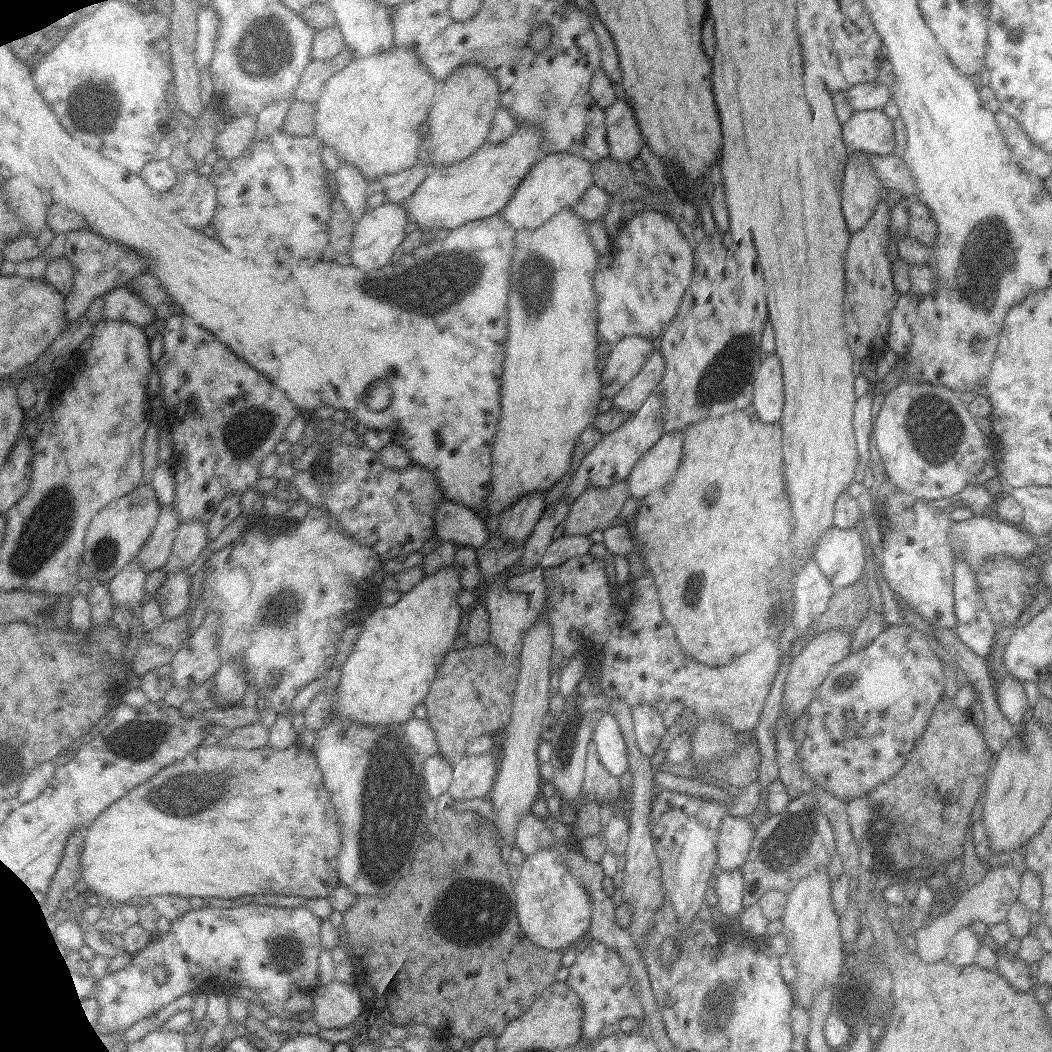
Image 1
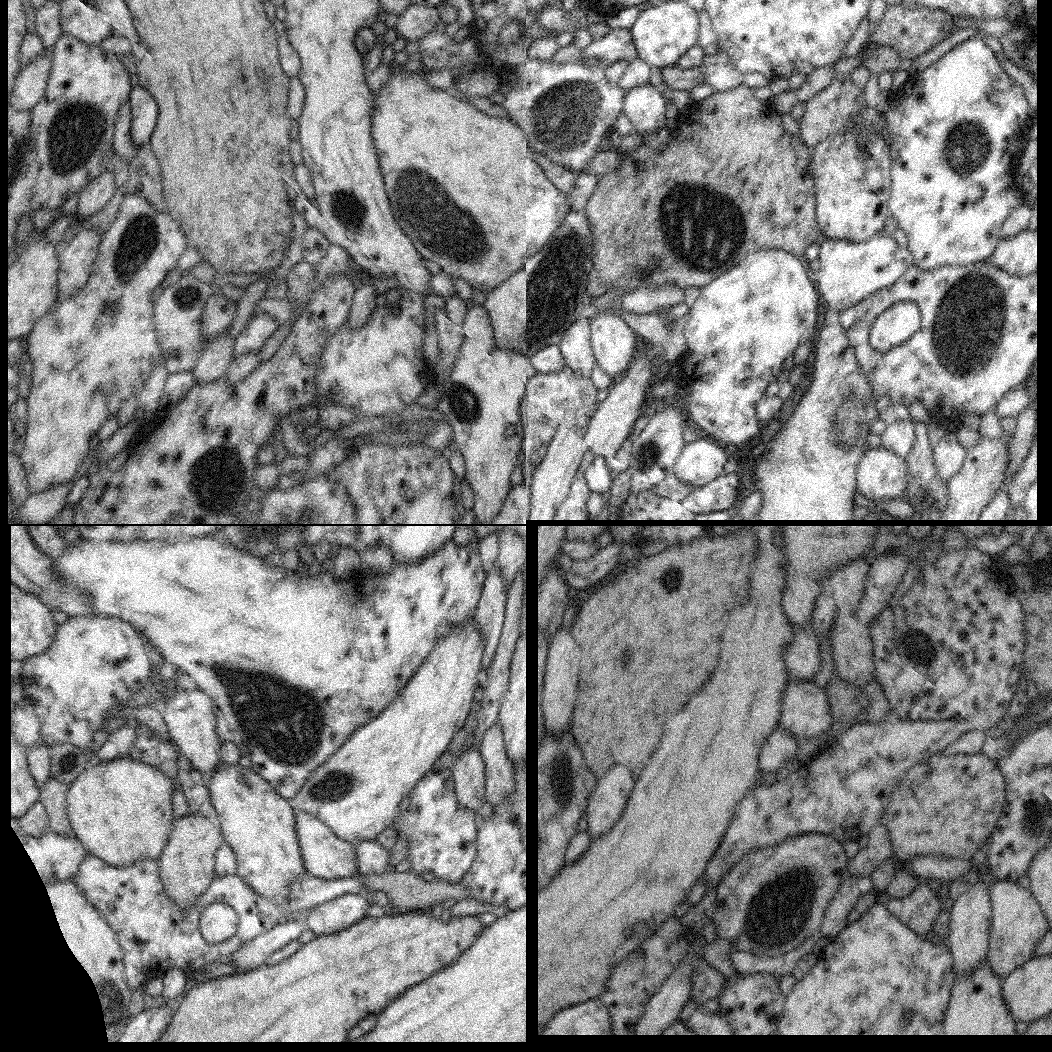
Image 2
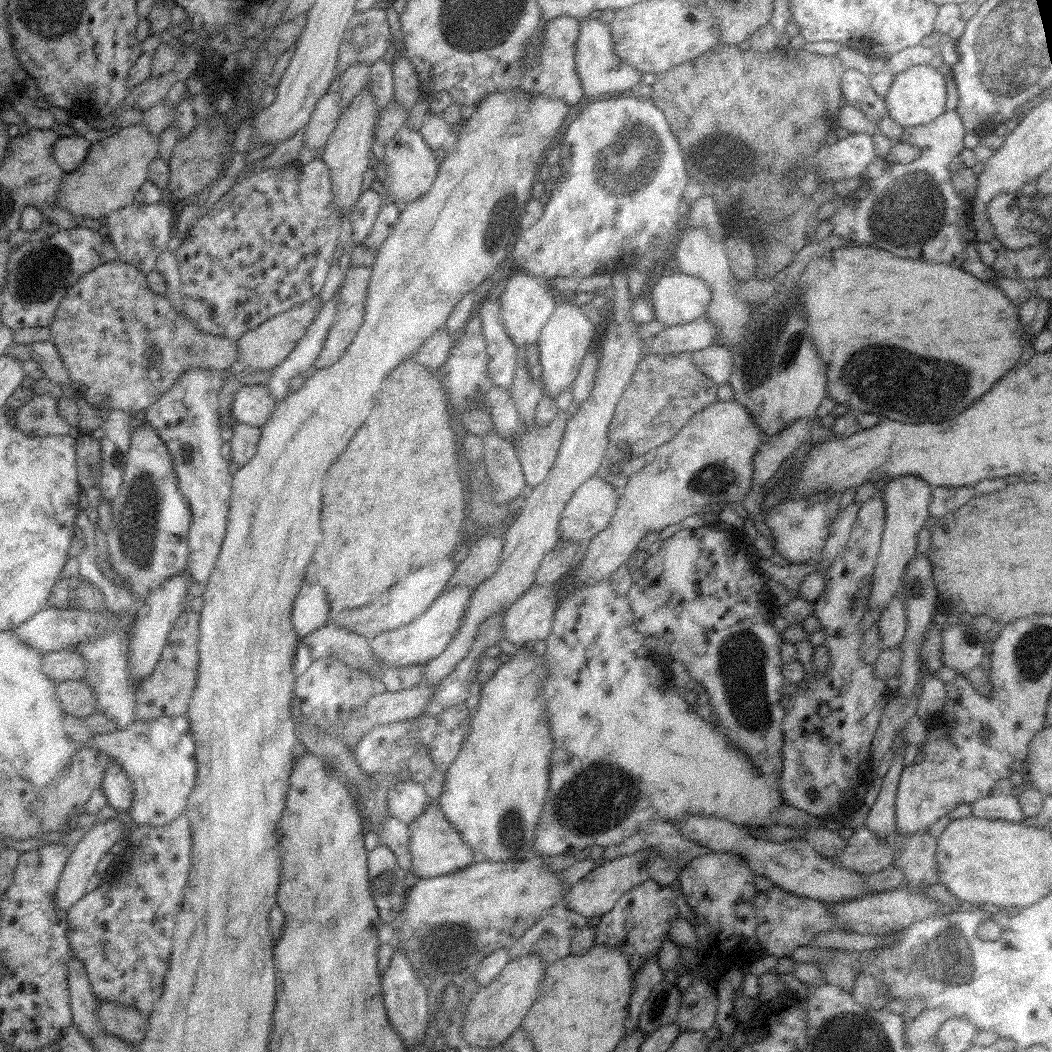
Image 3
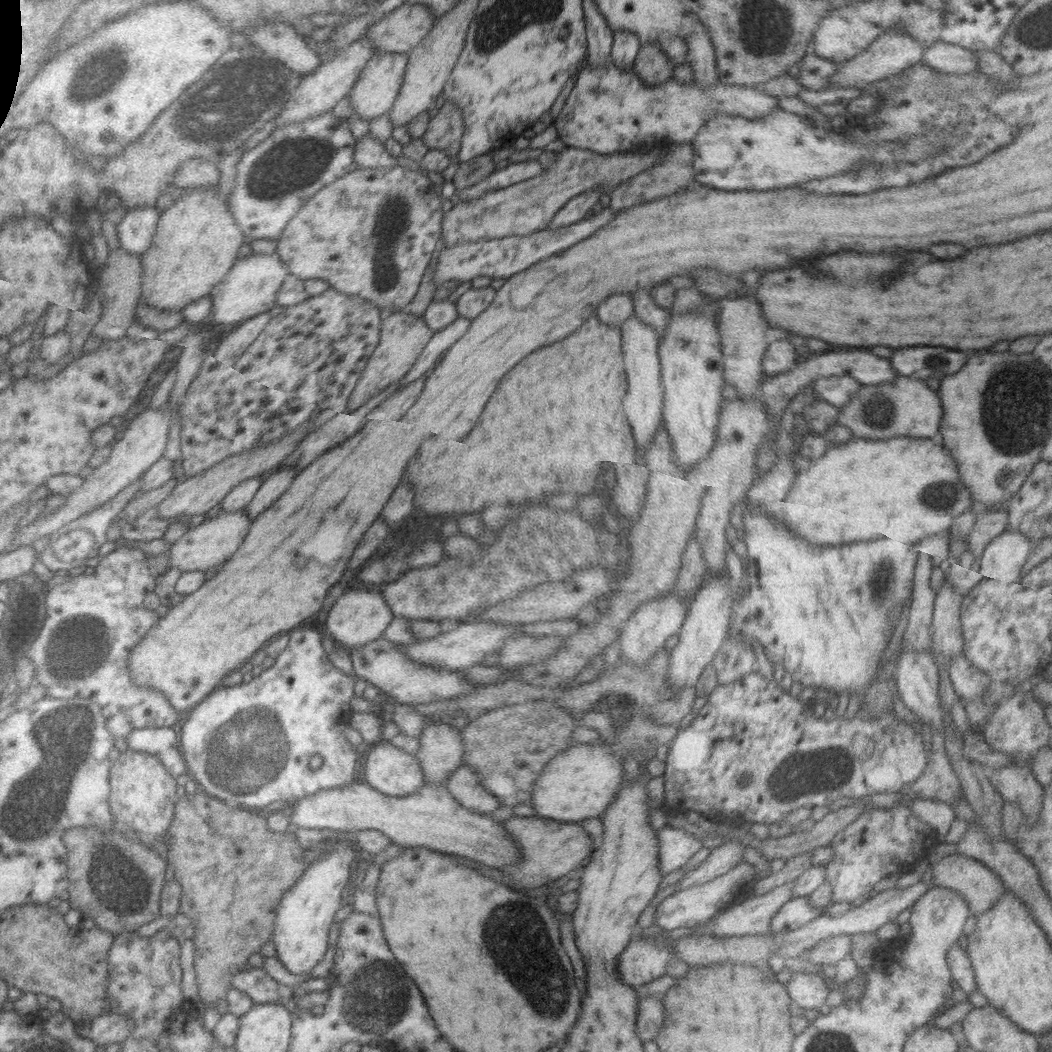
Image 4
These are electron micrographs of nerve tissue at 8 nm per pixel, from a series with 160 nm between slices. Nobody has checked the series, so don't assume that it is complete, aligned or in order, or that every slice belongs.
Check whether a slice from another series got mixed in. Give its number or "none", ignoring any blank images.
none

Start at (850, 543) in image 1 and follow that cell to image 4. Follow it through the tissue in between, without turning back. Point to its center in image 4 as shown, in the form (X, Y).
(441, 314)

